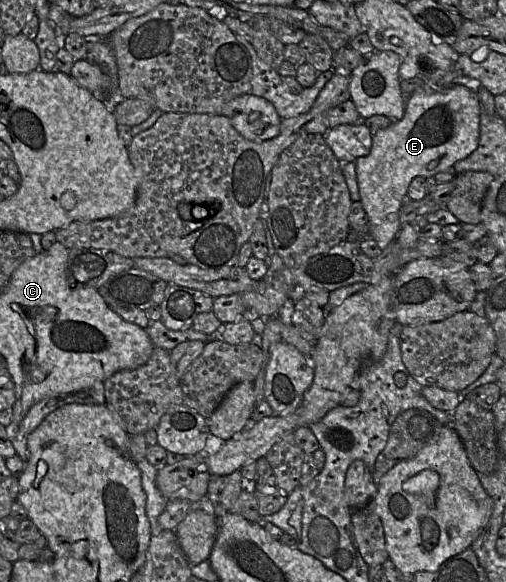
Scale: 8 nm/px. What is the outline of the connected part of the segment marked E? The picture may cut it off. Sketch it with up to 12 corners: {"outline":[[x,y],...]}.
{"outline":[[415,92],[355,163],[368,237],[385,249],[416,176],[479,145],[481,102]]}

